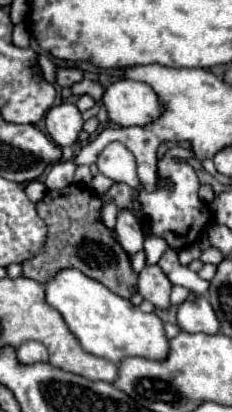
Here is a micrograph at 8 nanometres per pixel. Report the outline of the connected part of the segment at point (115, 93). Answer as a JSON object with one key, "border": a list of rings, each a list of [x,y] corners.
{"border":[[[122,78],[108,86],[102,104],[118,126],[146,126],[162,116],[162,104],[156,92],[138,80]]]}

